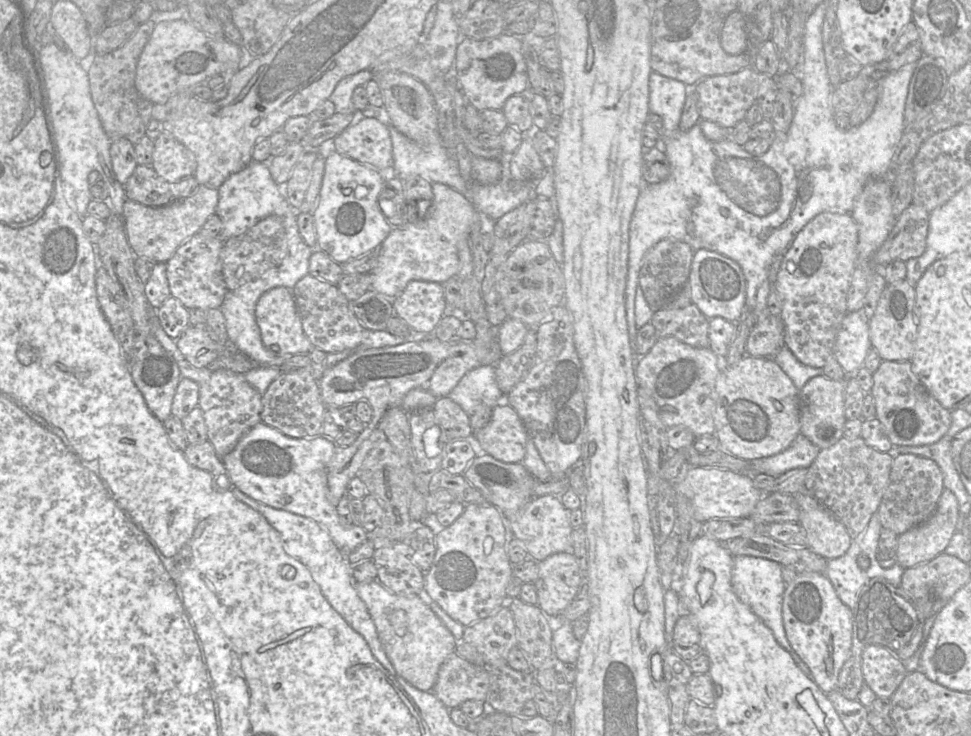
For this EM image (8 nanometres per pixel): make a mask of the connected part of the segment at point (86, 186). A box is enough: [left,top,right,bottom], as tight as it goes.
[38,43,127,218]

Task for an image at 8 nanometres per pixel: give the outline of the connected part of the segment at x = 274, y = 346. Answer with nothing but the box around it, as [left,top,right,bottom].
[256,287,314,356]

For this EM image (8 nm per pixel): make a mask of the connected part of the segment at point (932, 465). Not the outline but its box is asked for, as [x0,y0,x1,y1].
[878,454,943,535]

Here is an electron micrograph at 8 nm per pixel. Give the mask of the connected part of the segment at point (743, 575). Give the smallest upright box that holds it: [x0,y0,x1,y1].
[731,555,812,678]

